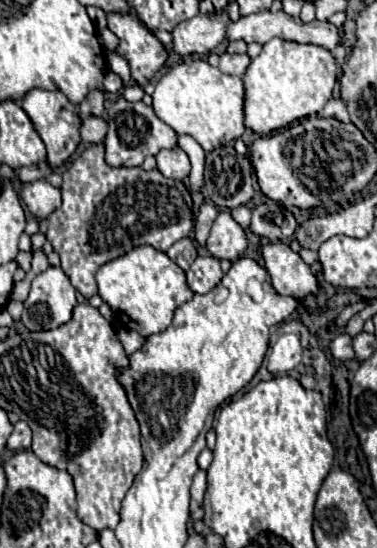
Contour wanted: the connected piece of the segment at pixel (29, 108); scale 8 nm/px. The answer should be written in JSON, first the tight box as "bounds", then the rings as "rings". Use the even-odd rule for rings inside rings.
{"bounds":[20,89,80,167],"rings":[[[32,89],[26,93],[26,97],[20,101],[20,107],[28,113],[28,117],[32,119],[32,123],[36,125],[38,135],[42,137],[46,151],[48,151],[48,165],[50,167],[60,167],[64,165],[70,155],[76,151],[78,143],[80,143],[80,117],[78,117],[78,107],[72,105],[66,95],[62,91],[42,91],[42,89]],[[62,111],[70,111],[72,121],[66,121],[62,117]]]}

